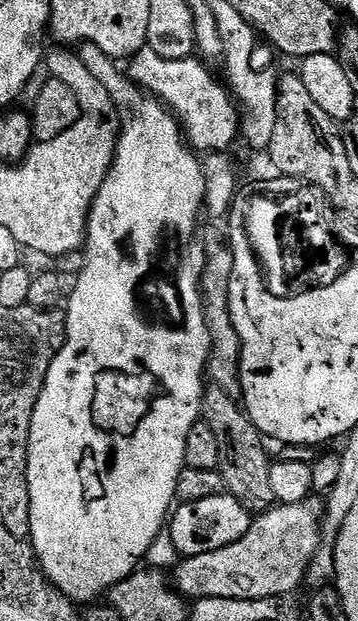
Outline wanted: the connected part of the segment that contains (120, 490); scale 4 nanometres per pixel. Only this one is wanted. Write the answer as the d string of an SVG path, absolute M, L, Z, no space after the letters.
M85 43L85 44L82 44L82 45L81 45L81 46L80 46L80 49L79 49L79 56L80 56L80 59L81 59L81 62L82 62L82 63L83 63L83 67L87 67L87 71L91 71L91 75L95 75L95 76L96 76L96 77L97 77L97 78L98 78L98 79L99 79L99 80L100 80L100 81L101 81L101 82L102 82L102 83L103 83L103 87L107 87L107 91L108 91L108 92L109 92L109 94L110 94L110 95L111 95L111 99L112 99L112 100L113 100L113 103L114 103L114 105L116 105L116 106L117 106L117 108L118 108L118 110L120 110L120 112L121 112L121 113L122 113L122 114L123 114L123 120L122 120L122 121L121 121L121 122L120 122L120 125L119 125L119 136L118 136L118 138L117 138L117 153L116 153L116 155L115 155L115 156L113 156L113 166L111 166L111 168L110 168L110 169L109 169L109 175L108 175L108 177L106 177L106 178L105 178L105 182L103 182L103 184L101 184L101 186L100 186L100 187L99 187L99 191L98 191L98 192L97 192L97 198L95 198L95 199L94 199L94 200L93 200L93 206L92 206L92 207L91 207L91 211L90 211L90 212L89 212L89 226L87 226L87 227L86 227L86 229L85 229L85 244L84 244L84 246L83 246L83 252L84 252L84 255L85 255L85 266L83 266L83 267L82 267L82 269L81 269L81 271L80 271L80 273L78 273L78 274L76 274L76 277L75 277L75 281L77 281L77 286L75 286L75 287L74 287L74 289L73 289L73 286L72 286L72 289L71 289L71 292L70 292L70 293L69 293L69 294L68 294L68 297L67 297L67 306L68 306L68 305L69 305L69 309L68 309L68 308L67 308L67 312L66 312L66 313L65 313L65 345L64 345L64 346L63 346L63 348L62 348L62 349L61 349L61 350L59 350L59 352L57 352L57 354L56 354L56 355L55 355L55 359L54 359L54 360L53 360L53 362L52 362L52 363L51 363L51 371L47 371L47 379L46 379L46 380L45 380L45 382L44 382L44 383L43 383L43 391L42 391L42 392L41 392L41 394L40 394L40 395L39 395L39 399L38 399L38 400L37 400L37 402L36 402L36 403L35 403L35 411L34 411L34 412L33 412L33 418L32 418L32 419L31 419L31 431L30 431L30 432L29 432L29 462L28 462L28 463L27 463L27 483L28 483L28 484L29 484L29 498L30 498L30 499L31 499L31 531L30 531L30 532L29 532L29 537L30 537L30 538L31 538L31 544L32 544L32 546L33 546L33 551L34 551L34 553L36 553L36 555L37 555L37 564L38 564L38 565L40 565L40 566L41 566L41 570L42 570L42 571L44 571L44 572L45 572L45 576L46 576L46 577L48 577L48 578L49 578L49 584L50 584L50 585L52 585L52 586L53 586L53 588L54 588L54 590L56 590L56 592L57 592L57 593L58 593L58 594L60 594L60 596L61 596L61 597L62 597L62 598L65 598L65 599L68 599L68 600L70 600L70 601L72 601L72 602L74 602L74 603L82 603L82 602L81 602L81 601L93 601L93 600L94 600L94 601L93 601L93 602L96 602L96 601L97 601L97 600L98 600L98 598L97 598L97 599L96 599L96 597L97 597L97 596L99 596L99 595L100 595L100 593L101 593L101 596L102 596L102 595L105 595L105 594L108 594L108 592L109 592L109 590L110 590L110 589L112 589L112 588L113 588L113 586L115 586L115 585L117 585L117 584L118 584L118 583L120 583L120 581L126 581L126 579L127 579L127 578L128 578L128 577L130 577L130 575L131 575L131 574L133 574L133 573L135 573L135 572L138 572L138 569L139 569L139 566L140 566L140 565L141 565L141 564L142 564L142 562L144 562L144 561L145 561L145 560L146 560L146 557L147 557L147 555L148 555L148 548L149 548L149 547L151 547L151 545L152 545L152 543L153 543L153 542L154 542L154 541L155 541L155 539L156 539L156 536L157 536L157 535L159 535L159 533L160 533L160 532L161 532L161 531L162 531L162 530L164 530L164 529L165 529L165 528L166 528L166 525L167 525L167 518L168 518L168 517L169 517L169 516L170 516L170 513L171 513L171 510L172 510L172 509L173 509L173 508L174 508L174 505L175 505L175 498L176 498L176 495L177 495L177 480L178 480L178 479L179 479L179 475L180 475L180 474L181 474L181 471L182 471L182 469L184 469L184 468L186 468L186 463L185 463L185 448L186 448L186 447L187 447L187 435L188 435L188 434L189 434L189 432L190 432L190 431L191 431L191 427L192 427L192 426L193 426L193 425L194 425L194 423L196 423L196 422L197 422L197 421L198 421L198 419L199 419L199 418L200 418L200 416L201 416L201 396L202 396L202 395L204 395L204 394L205 394L205 390L206 390L206 388L207 388L207 366L208 366L208 364L209 364L209 355L210 355L210 352L209 352L209 348L210 348L210 347L211 347L211 339L210 339L210 338L209 338L209 328L208 328L208 327L207 327L207 323L206 323L206 322L205 322L205 302L204 302L204 300L203 300L203 294L202 294L202 291L201 291L201 275L202 275L202 273L204 273L204 272L205 272L205 251L204 251L204 248L203 248L203 245L202 245L202 242L201 242L201 241L200 241L200 240L199 240L199 233L198 233L198 237L197 237L197 216L199 216L199 215L200 215L200 213L203 213L203 206L204 206L204 205L205 205L205 204L206 204L206 201L207 201L207 182L206 182L206 180L205 180L205 170L204 170L204 168L203 168L203 161L202 161L202 158L201 158L201 157L200 157L200 156L198 156L198 154L197 154L197 153L196 153L196 152L194 152L194 150L193 150L193 149L192 149L192 148L190 148L190 146L189 146L189 145L188 145L188 144L187 144L187 138L186 138L186 134L185 134L185 133L184 133L184 132L183 132L183 128L182 128L182 124L181 124L181 122L180 122L180 121L179 121L179 120L178 120L178 118L177 118L177 117L176 117L176 116L174 116L174 114L173 114L173 113L172 113L172 112L170 112L170 110L169 110L169 109L168 109L168 108L166 108L166 106L165 106L165 105L164 105L164 104L162 104L162 103L161 103L161 101L159 101L159 100L158 100L158 99L157 99L157 98L156 98L156 97L154 97L154 96L150 96L150 95L149 95L149 93L147 93L147 92L145 92L145 90L143 90L143 89L142 89L142 88L141 88L141 87L140 87L140 85L137 85L137 84L136 84L136 83L135 83L135 82L133 82L133 81L132 81L132 79L131 79L131 78L130 78L130 77L129 77L129 76L128 76L128 75L126 75L126 74L125 74L125 73L124 73L124 72L122 72L122 70L121 70L121 73L120 73L120 71L119 71L119 70L117 70L117 65L118 65L118 62L117 62L117 61L116 61L116 60L114 60L114 58L111 58L111 57L109 57L109 56L107 56L107 55L106 55L106 53L104 53L104 52L103 52L103 51L99 51L99 47L95 47L95 46L94 46L94 45L90 45L90 44L88 44L88 43Z

